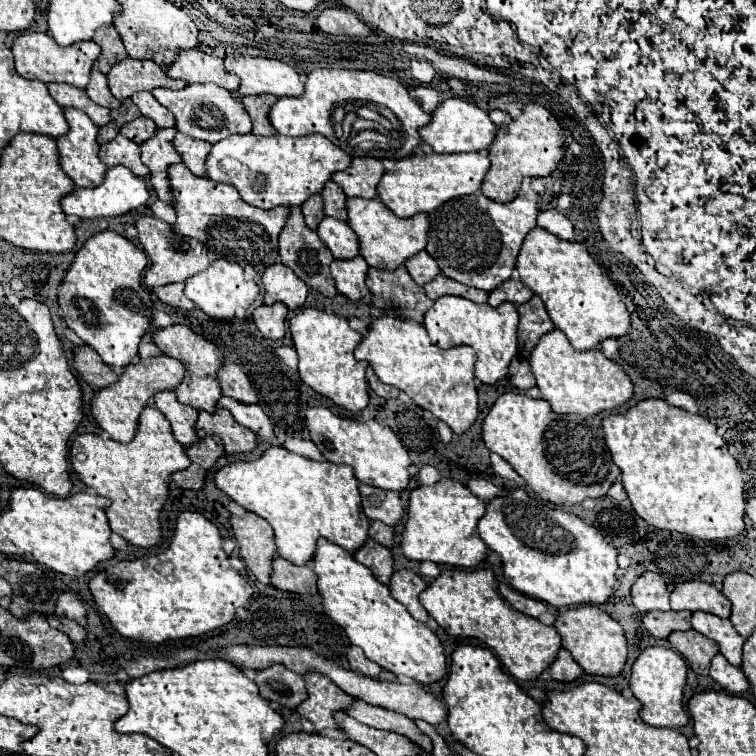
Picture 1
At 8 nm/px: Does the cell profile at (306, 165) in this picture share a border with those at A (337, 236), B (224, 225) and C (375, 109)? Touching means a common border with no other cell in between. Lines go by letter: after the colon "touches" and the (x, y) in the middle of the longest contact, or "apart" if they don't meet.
A: apart
B: touches (242, 198)
C: touches (319, 134)

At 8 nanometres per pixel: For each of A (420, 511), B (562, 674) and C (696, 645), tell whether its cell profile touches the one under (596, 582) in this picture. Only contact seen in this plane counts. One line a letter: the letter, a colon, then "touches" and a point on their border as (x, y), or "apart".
A: touches (478, 530)
B: apart
C: apart

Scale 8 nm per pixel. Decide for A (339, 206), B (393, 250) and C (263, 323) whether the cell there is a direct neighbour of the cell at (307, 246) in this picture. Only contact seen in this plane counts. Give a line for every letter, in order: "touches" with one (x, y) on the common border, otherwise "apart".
A: apart
B: apart
C: apart

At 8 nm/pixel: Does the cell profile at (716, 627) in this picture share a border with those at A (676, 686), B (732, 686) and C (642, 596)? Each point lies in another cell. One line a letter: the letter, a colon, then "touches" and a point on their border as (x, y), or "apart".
A: apart
B: touches (728, 660)
C: apart

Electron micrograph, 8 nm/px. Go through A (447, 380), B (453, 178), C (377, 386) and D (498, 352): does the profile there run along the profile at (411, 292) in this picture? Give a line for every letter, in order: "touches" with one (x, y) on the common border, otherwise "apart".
A: touches (401, 318)
B: apart
C: apart
D: touches (426, 312)

